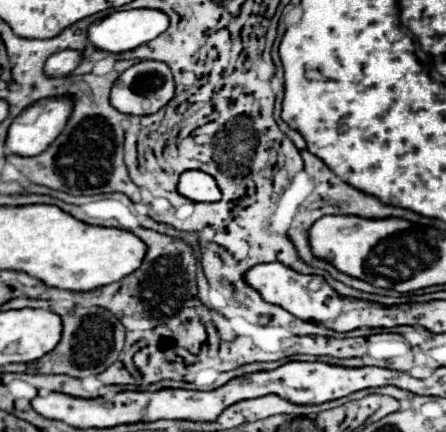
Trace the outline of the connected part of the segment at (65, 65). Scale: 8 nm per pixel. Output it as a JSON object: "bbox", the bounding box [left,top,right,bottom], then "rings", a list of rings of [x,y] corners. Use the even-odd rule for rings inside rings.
{"bbox":[44,50,80,78],"rings":[[[60,50],[56,54],[52,54],[46,64],[44,64],[44,74],[50,78],[60,78],[60,76],[68,76],[78,64],[80,64],[80,52],[76,50]]]}

